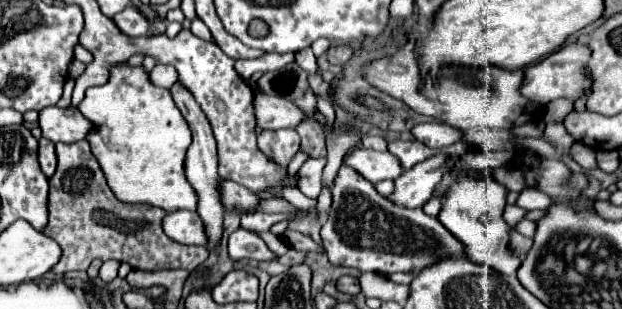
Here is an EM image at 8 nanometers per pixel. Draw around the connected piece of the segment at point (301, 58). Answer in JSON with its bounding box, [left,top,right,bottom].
[295,47,317,73]

